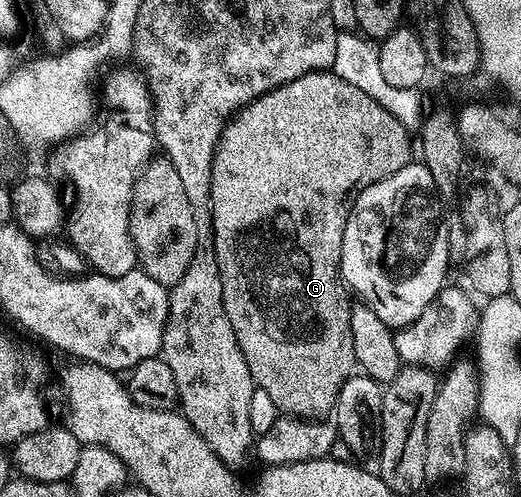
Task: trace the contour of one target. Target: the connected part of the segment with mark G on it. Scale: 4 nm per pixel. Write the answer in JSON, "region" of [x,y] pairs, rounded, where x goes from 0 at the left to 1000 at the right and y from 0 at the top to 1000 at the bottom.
{"region":[[[637,145],[583,149],[551,169],[528,175],[501,189],[488,205],[463,215],[424,256],[424,278],[409,306],[405,336],[405,370],[401,378],[401,439],[409,445],[409,489],[405,501],[417,525],[420,563],[428,571],[428,612],[436,628],[436,644],[443,644],[443,660],[451,660],[451,684],[474,724],[474,740],[482,748],[488,771],[512,789],[547,837],[568,837],[587,845],[624,837],[647,815],[647,791],[655,775],[681,744],[681,708],[674,692],[674,628],[678,616],[670,600],[674,592],[655,563],[655,493],[658,467],[666,459],[670,431],[678,423],[681,402],[706,374],[766,346],[775,334],[787,332],[797,318],[797,294],[785,288],[787,264],[758,237],[739,215],[731,215],[720,199],[691,183],[689,177],[651,159]]]}

